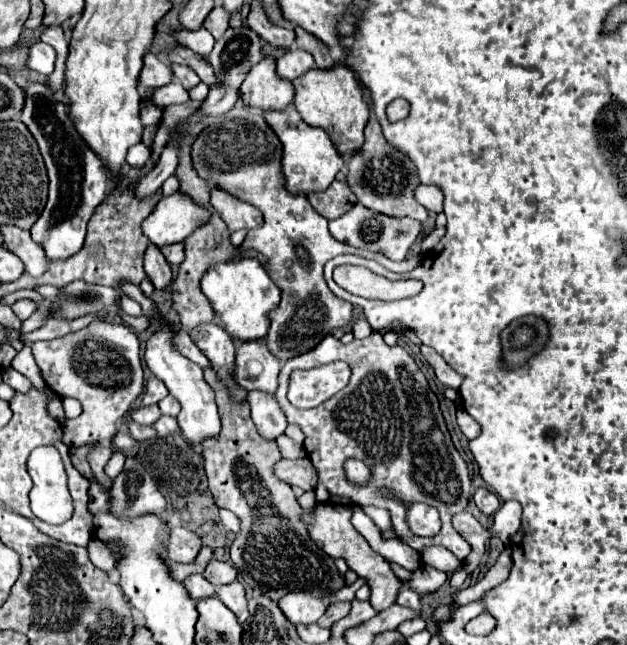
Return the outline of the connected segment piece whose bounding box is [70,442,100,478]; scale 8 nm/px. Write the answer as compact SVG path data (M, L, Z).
M94 442L94 444L84 444L80 448L72 448L70 450L70 458L72 458L72 464L78 468L78 472L82 472L86 478L92 476L92 470L90 470L90 464L88 464L88 454L98 448L100 444Z

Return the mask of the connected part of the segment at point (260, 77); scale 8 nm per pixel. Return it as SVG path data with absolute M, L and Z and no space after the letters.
M272 58L260 60L248 72L246 80L240 86L240 92L244 108L258 110L284 110L294 98L292 82L280 80L276 76L276 62Z

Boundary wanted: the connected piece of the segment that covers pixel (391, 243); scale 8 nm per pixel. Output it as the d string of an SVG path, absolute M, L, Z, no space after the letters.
M356 204L350 212L340 216L338 220L330 222L330 234L336 240L346 242L354 248L382 252L386 258L390 258L394 262L402 262L406 258L412 242L422 234L422 224L418 220L412 220L412 218L394 218L394 216L386 216L382 212L370 210L362 204Z

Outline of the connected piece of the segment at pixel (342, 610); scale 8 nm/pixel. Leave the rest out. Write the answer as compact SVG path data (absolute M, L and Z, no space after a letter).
M336 602L336 604L330 604L328 610L326 610L326 614L318 620L318 624L324 626L324 628L330 628L334 622L338 622L340 618L344 618L348 612L350 612L350 602Z

